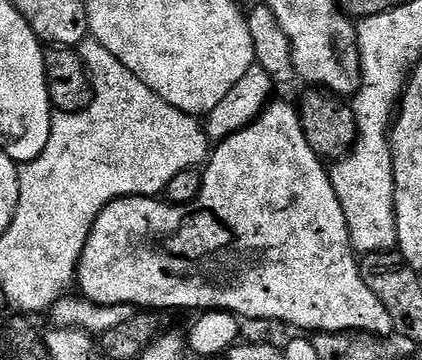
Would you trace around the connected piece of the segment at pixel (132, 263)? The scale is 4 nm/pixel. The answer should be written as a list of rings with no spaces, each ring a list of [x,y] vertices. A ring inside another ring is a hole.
[[[276,100],[268,103],[250,124],[221,141],[211,151],[204,165],[206,173],[202,176],[202,185],[198,188],[198,201],[195,204],[178,204],[173,208],[170,204],[161,204],[161,199],[149,196],[125,196],[119,200],[113,200],[96,218],[96,222],[92,226],[92,234],[88,234],[88,242],[84,246],[82,257],[78,263],[77,291],[91,303],[103,304],[105,307],[132,304],[138,310],[214,309],[231,312],[237,317],[245,319],[276,319],[289,325],[291,329],[301,330],[306,334],[371,332],[373,336],[391,335],[394,332],[394,323],[384,302],[380,302],[380,298],[376,298],[376,294],[372,294],[372,290],[368,290],[368,286],[364,282],[359,257],[350,244],[348,222],[344,218],[340,198],[336,198],[336,190],[330,181],[327,165],[321,157],[313,152],[312,147],[308,146],[308,139],[301,128],[299,109],[294,104],[292,106],[285,104],[282,100]]]

